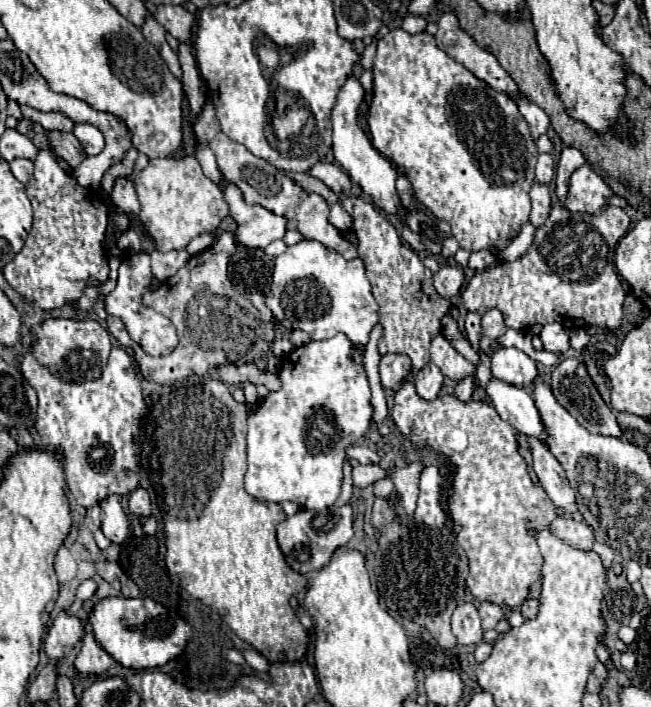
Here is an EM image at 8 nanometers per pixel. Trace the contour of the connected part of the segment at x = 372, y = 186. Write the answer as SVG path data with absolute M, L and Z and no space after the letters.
M349 77L337 97L337 105L331 117L333 119L333 155L335 155L335 161L343 167L343 171L351 177L351 181L355 181L383 213L393 215L401 209L401 201L395 191L395 181L399 177L399 171L387 157L383 157L371 145L365 131L357 125L357 107L361 101L363 101L363 87L359 85L359 79Z

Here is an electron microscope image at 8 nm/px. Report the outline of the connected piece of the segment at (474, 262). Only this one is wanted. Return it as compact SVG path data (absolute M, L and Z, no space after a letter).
M493 251L471 253L471 257L469 257L469 269L473 269L473 271L485 271L489 265L493 265L495 259L497 259L497 253L493 253Z

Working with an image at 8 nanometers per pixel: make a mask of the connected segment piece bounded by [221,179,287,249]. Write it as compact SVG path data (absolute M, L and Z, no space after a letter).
M221 179L221 183L223 183L223 197L229 205L231 217L239 225L235 231L235 239L241 241L241 245L265 249L271 241L285 237L287 219L283 215L275 215L273 211L261 205L245 203L243 193L235 183L227 179Z

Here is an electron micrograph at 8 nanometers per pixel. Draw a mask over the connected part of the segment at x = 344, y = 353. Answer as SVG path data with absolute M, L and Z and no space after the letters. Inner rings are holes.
M343 333L327 341L311 341L303 347L295 347L285 359L277 373L281 387L269 391L269 395L255 405L249 413L249 431L247 431L247 473L245 489L249 495L261 501L293 501L303 509L325 509L331 507L343 483L343 463L347 461L347 447L359 441L371 425L371 391L367 373L363 369L363 351L353 345ZM311 417L321 419L317 433L309 433Z

